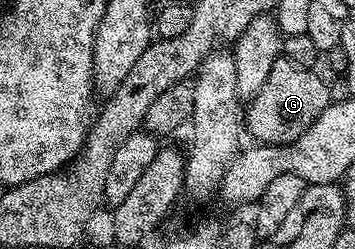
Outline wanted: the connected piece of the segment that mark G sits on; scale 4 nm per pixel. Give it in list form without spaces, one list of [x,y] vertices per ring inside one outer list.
[[[279,57],[272,65],[268,78],[260,93],[249,100],[244,107],[244,127],[255,144],[280,147],[287,143],[295,143],[324,113],[324,109],[332,102],[330,87],[318,76],[317,70],[293,64],[285,57]]]

